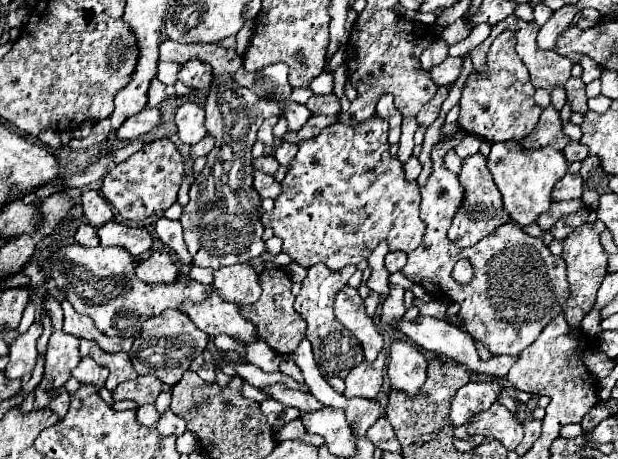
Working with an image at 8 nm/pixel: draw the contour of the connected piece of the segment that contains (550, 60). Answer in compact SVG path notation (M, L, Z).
M508 17L492 27L492 35L498 35L500 31L510 29L514 31L518 45L516 51L524 65L530 71L532 85L538 89L554 89L556 85L564 85L572 71L572 61L558 55L556 51L544 51L536 45L536 35L540 27L536 23L526 23L518 17Z

